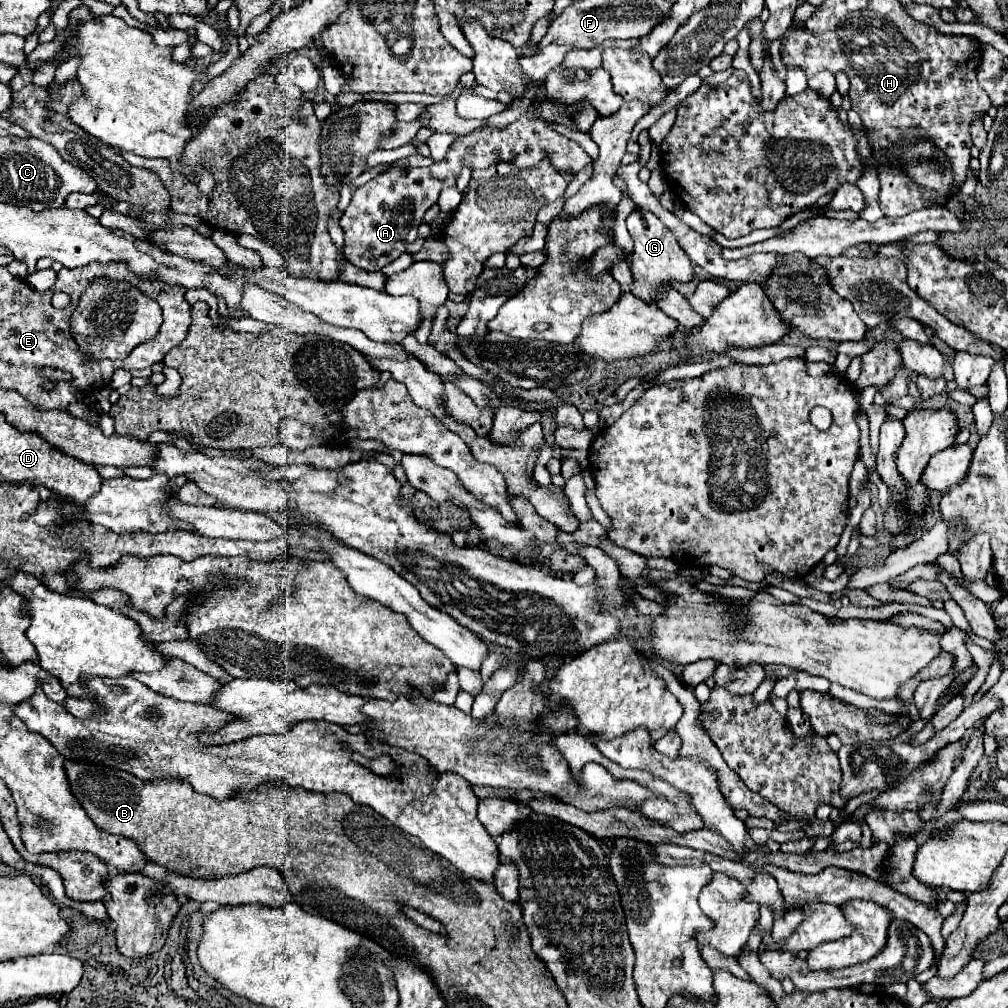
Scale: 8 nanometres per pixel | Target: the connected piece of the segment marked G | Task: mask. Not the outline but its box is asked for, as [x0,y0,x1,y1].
[626,211,694,303]

